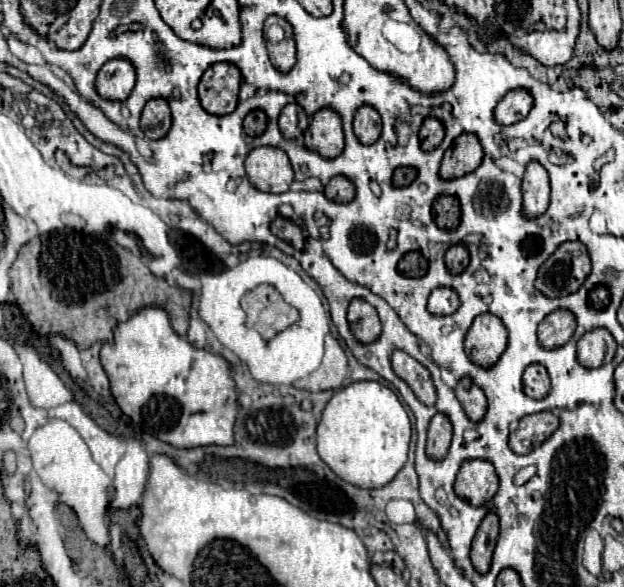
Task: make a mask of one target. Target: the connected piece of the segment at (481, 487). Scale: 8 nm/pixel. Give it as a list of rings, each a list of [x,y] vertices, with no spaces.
[[[468,460],[460,468],[454,484],[458,498],[466,500],[470,506],[488,504],[498,490],[498,476],[492,464],[484,460]]]

